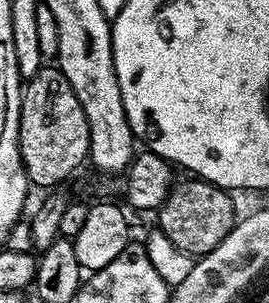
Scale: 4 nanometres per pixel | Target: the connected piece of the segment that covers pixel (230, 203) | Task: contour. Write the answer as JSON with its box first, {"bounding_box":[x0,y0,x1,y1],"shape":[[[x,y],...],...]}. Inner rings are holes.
{"bounding_box":[157,179,236,259],"shape":[[[201,179],[179,180],[166,196],[166,202],[162,208],[157,210],[157,228],[180,251],[189,253],[191,257],[197,259],[206,253],[210,253],[219,245],[225,237],[234,230],[236,216],[234,217],[234,201],[229,192],[219,189],[217,185],[211,185],[208,181]]]}

